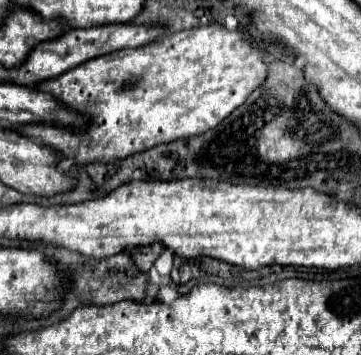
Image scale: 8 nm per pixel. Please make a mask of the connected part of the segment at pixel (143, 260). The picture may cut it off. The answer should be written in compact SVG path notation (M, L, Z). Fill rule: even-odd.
M152 243L152 245L142 245L142 247L134 247L130 251L132 261L136 263L136 267L140 267L140 271L150 271L150 267L154 265L154 261L162 255L166 247L162 243Z

